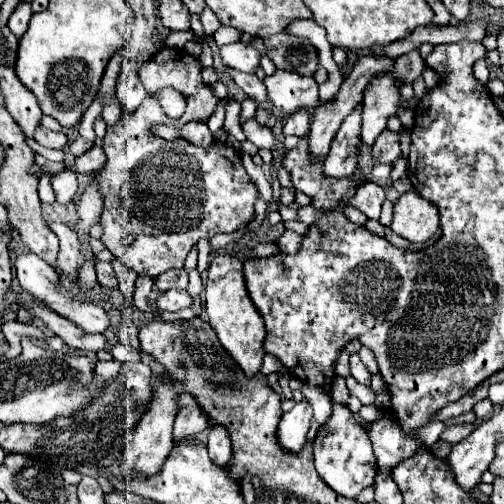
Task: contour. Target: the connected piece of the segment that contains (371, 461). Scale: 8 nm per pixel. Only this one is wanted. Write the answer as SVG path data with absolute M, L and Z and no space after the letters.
M334 404L334 412L330 420L320 428L314 440L314 462L320 478L340 496L354 500L364 488L374 484L376 476L376 458L372 454L372 444L370 438L360 426L360 422L354 420L352 412L346 406Z

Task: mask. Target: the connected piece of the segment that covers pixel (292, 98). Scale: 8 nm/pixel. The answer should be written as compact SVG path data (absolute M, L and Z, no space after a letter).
M276 70L272 76L266 76L264 86L272 106L286 114L296 112L298 108L316 108L320 102L318 82L310 76Z

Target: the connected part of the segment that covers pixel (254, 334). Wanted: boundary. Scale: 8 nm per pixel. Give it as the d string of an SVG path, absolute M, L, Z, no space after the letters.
M218 254L212 258L208 268L208 282L206 282L206 314L208 322L218 334L220 344L230 352L230 356L240 364L240 368L254 376L264 358L264 322L260 320L260 314L256 312L256 306L252 300L248 300L248 288L244 288L244 272L242 272L242 260L230 254Z

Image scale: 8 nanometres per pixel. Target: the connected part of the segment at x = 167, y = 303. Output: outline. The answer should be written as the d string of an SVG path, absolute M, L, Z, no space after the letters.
M168 290L168 292L160 294L158 308L168 310L168 312L176 312L176 310L182 310L182 308L190 308L192 302L194 300L186 290Z

